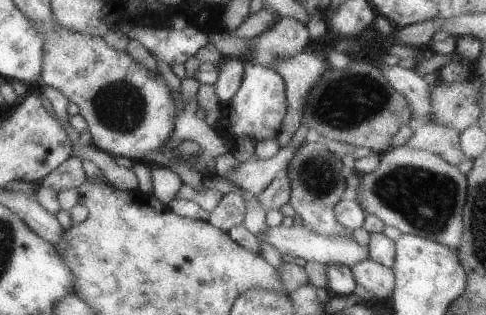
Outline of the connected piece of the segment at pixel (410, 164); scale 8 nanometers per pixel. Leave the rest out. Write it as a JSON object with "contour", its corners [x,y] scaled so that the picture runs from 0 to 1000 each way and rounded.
{"contour":[[[819,460],[784,486],[778,527],[757,552],[739,556],[737,571],[739,597],[730,632],[753,679],[767,679],[790,717],[811,717],[823,740],[856,746],[940,794],[953,727],[951,663],[961,571],[947,552],[938,524],[922,521],[893,486],[850,473],[840,460]]]}

